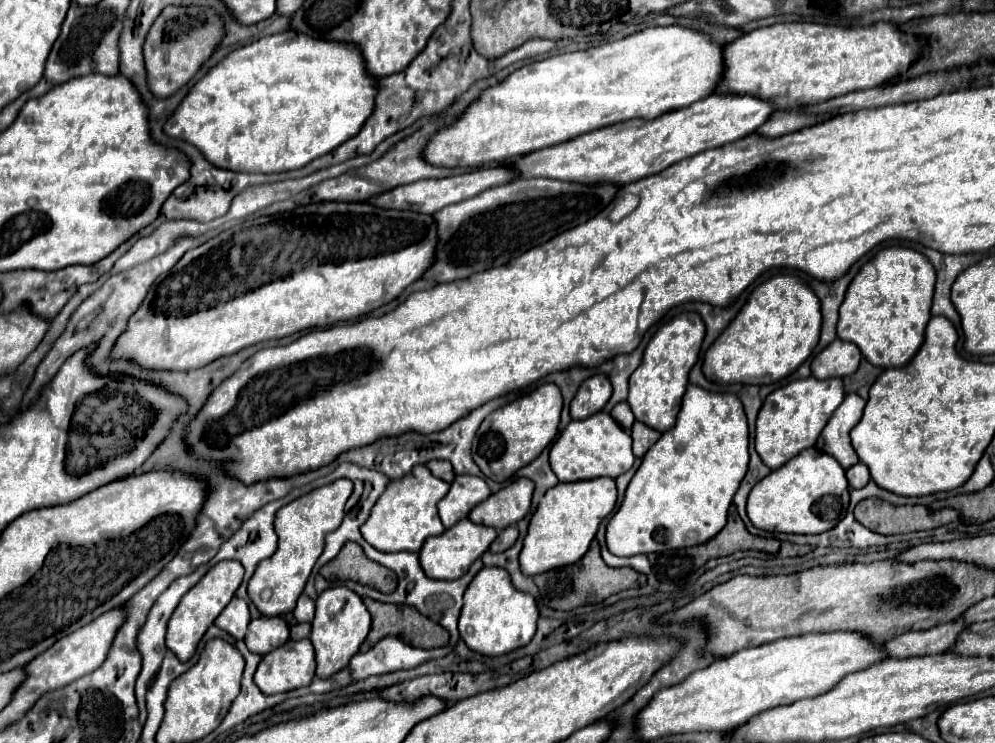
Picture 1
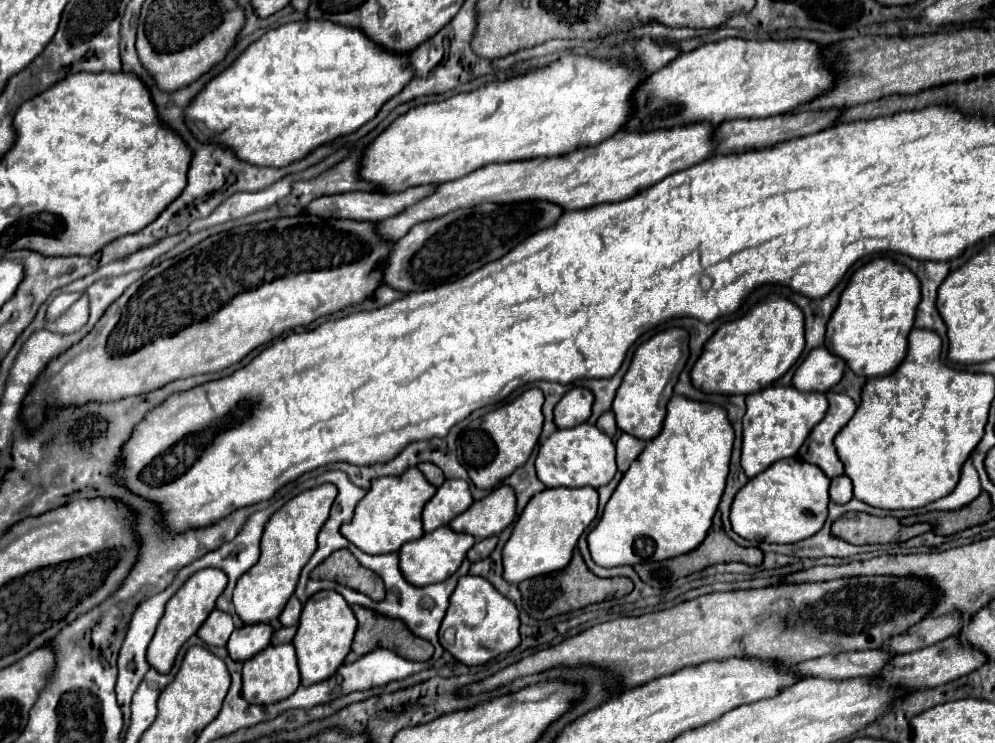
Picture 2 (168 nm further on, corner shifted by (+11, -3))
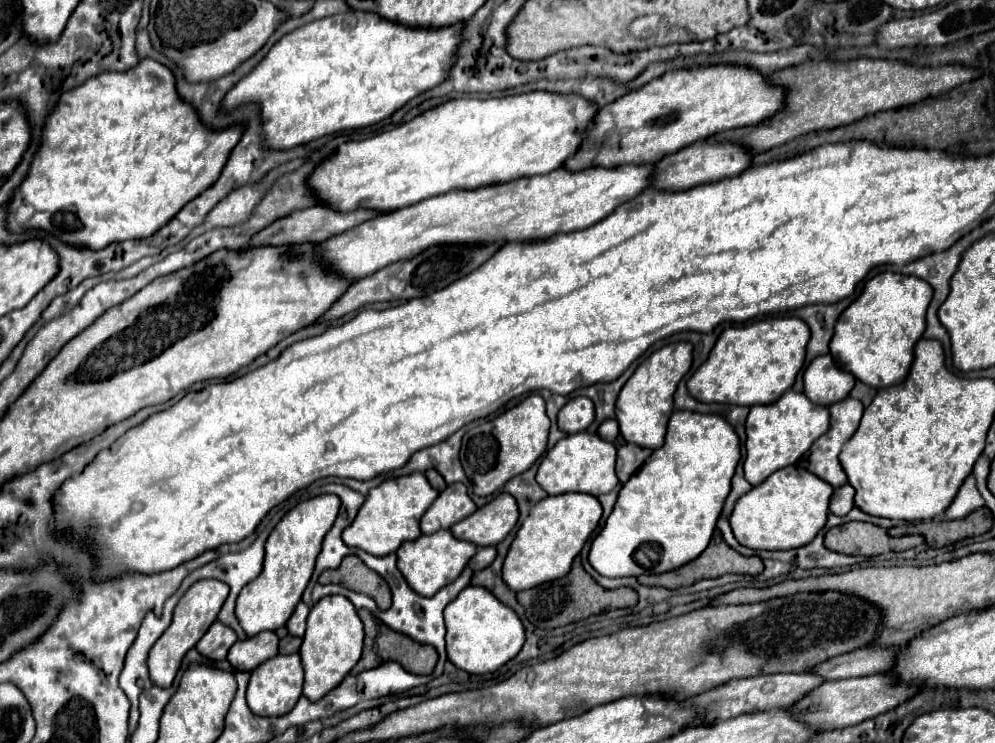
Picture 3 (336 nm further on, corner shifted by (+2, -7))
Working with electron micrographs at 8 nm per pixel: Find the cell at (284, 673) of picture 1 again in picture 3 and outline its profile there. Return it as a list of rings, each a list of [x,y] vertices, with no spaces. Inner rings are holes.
[[[277,654],[251,672],[247,688],[247,704],[257,716],[283,716],[293,710],[303,688],[303,666],[299,654]]]

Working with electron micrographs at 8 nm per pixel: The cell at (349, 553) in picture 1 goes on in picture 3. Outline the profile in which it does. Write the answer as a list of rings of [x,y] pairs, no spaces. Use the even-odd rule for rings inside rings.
[[[353,554],[345,556],[337,570],[325,570],[319,576],[319,584],[341,584],[347,590],[369,594],[381,610],[387,610],[391,606],[391,590],[385,580],[367,568],[359,556]]]

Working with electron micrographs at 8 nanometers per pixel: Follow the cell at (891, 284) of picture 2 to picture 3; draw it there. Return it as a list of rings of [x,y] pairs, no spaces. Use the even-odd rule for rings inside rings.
[[[881,272],[871,278],[861,296],[839,316],[835,324],[835,336],[829,344],[833,360],[851,372],[857,380],[873,388],[887,388],[901,380],[905,380],[909,366],[913,362],[913,346],[921,338],[925,330],[925,310],[933,298],[933,288],[925,284],[925,280],[915,280],[915,276],[895,274],[895,272]]]

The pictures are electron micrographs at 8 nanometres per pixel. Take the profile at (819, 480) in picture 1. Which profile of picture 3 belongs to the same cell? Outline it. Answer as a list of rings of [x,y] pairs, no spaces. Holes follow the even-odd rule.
[[[787,466],[783,470],[773,472],[765,482],[751,488],[747,494],[743,494],[733,508],[733,514],[729,516],[729,524],[733,530],[733,536],[741,546],[753,548],[753,550],[791,550],[809,544],[817,532],[825,526],[827,514],[829,514],[829,498],[833,488],[829,488],[821,478],[813,476],[809,470],[799,466]]]

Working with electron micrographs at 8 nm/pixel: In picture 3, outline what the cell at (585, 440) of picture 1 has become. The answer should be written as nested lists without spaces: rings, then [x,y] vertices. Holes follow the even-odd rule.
[[[577,432],[561,438],[541,460],[535,480],[547,494],[565,494],[565,492],[585,492],[591,496],[601,496],[611,492],[617,486],[615,476],[615,454],[617,448],[611,442],[601,440],[597,434]]]

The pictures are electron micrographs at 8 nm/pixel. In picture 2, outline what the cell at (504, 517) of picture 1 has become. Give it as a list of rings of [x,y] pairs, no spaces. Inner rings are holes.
[[[506,484],[494,488],[486,498],[474,502],[466,512],[450,522],[456,532],[472,534],[474,538],[498,536],[516,516],[516,496]]]

